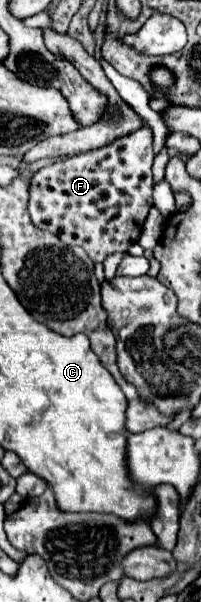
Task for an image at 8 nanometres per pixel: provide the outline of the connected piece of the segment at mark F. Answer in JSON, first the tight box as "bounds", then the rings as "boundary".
{"bounds":[28,126,152,262],"boundary":[[[142,126],[128,136],[120,136],[110,142],[106,148],[90,150],[68,160],[60,160],[56,164],[44,166],[32,178],[30,186],[30,202],[28,210],[34,226],[40,230],[56,234],[62,242],[70,246],[82,246],[92,262],[104,262],[106,256],[116,252],[128,252],[128,248],[138,240],[142,232],[142,224],[152,206],[152,128]]]}

